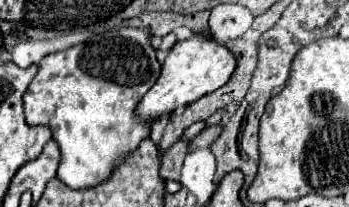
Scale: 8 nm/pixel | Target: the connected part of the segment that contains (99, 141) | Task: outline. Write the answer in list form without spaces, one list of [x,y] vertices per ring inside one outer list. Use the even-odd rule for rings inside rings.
[[[120,28],[120,30],[114,30],[110,34],[98,34],[94,38],[90,38],[88,42],[84,44],[78,44],[78,46],[72,46],[68,50],[62,50],[62,52],[54,52],[54,54],[48,54],[42,58],[42,62],[38,64],[38,74],[36,78],[30,82],[30,88],[26,90],[24,94],[24,116],[26,116],[26,122],[30,126],[48,126],[52,130],[52,138],[58,142],[58,148],[60,148],[60,166],[58,166],[58,178],[70,186],[70,188],[92,188],[96,184],[100,184],[102,180],[106,180],[110,174],[112,174],[112,168],[116,166],[116,160],[120,160],[122,156],[130,154],[144,138],[148,138],[150,134],[150,126],[144,126],[142,122],[136,122],[134,118],[134,108],[136,104],[142,100],[142,96],[152,88],[152,84],[158,80],[160,76],[160,62],[156,60],[156,50],[150,46],[150,32],[146,28]]]

